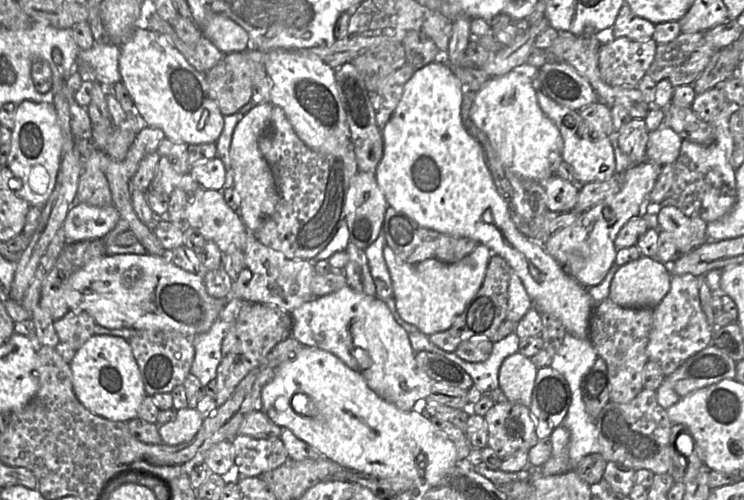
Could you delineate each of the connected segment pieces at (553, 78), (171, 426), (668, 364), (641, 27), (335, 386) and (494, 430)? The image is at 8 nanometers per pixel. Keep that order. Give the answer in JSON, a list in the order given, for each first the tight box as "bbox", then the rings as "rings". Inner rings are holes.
[{"bbox":[537,62,598,112],"rings":[[[547,62],[537,69],[540,90],[558,105],[579,112],[585,106],[598,102],[598,96],[589,81],[566,62]]]},{"bbox":[158,409,203,445],"rings":[[[179,409],[174,420],[159,425],[158,432],[162,443],[178,445],[190,441],[199,431],[202,422],[203,418],[196,409]]]},{"bbox":[646,274,713,377],"rings":[[[691,274],[672,275],[669,292],[654,308],[646,354],[648,359],[661,366],[666,377],[691,356],[711,345],[713,327],[701,307],[699,293],[699,277]]]},{"bbox":[612,3,654,40],"rings":[[[624,3],[612,27],[612,40],[622,37],[631,40],[649,40],[652,39],[654,31],[653,23],[636,16],[629,5]]]},{"bbox":[261,346,456,484],"rings":[[[304,346],[294,359],[283,363],[274,370],[275,375],[272,380],[265,384],[261,389],[261,411],[273,423],[281,428],[290,429],[296,437],[313,446],[325,457],[340,464],[341,466],[382,478],[420,478],[421,480],[426,480],[429,484],[436,484],[441,477],[443,477],[452,467],[456,465],[456,448],[454,443],[448,439],[447,435],[443,431],[435,427],[435,425],[424,415],[425,413],[421,413],[414,409],[404,411],[398,408],[395,404],[387,401],[369,386],[367,380],[362,374],[348,367],[334,354],[317,347]],[[297,394],[303,395],[303,398],[298,401],[301,403],[306,402],[305,413],[297,412],[292,406],[292,399]]]},{"bbox":[484,400,539,459],"rings":[[[506,400],[490,408],[484,419],[488,426],[487,446],[501,459],[520,449],[529,450],[539,440],[529,406]]]}]

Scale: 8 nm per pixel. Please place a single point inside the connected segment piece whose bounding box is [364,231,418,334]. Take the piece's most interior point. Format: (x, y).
(380, 273)

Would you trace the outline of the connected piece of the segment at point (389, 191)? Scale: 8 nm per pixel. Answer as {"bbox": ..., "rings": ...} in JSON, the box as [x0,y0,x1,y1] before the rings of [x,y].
{"bbox":[375,58,595,339],"rings":[[[444,58],[439,61],[429,63],[421,69],[416,70],[411,79],[405,84],[402,97],[393,115],[381,131],[383,138],[383,157],[375,171],[376,181],[383,191],[388,205],[396,211],[407,214],[422,227],[451,236],[468,237],[489,248],[493,255],[502,257],[508,263],[510,269],[519,276],[528,295],[533,301],[533,308],[536,308],[539,311],[544,311],[558,319],[565,327],[567,333],[570,333],[580,339],[588,339],[590,318],[595,308],[594,301],[588,292],[588,288],[582,286],[578,281],[576,281],[561,264],[559,264],[546,252],[544,248],[545,244],[531,242],[516,228],[515,224],[511,220],[508,205],[500,196],[495,186],[492,174],[487,165],[487,156],[483,144],[469,133],[463,123],[461,115],[463,96],[463,84],[461,80],[452,72],[451,67],[444,61]]]}

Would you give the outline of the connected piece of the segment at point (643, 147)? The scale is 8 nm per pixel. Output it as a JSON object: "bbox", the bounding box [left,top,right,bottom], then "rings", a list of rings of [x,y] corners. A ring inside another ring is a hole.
{"bbox":[615,119,650,165],"rings":[[[633,119],[615,133],[620,150],[629,157],[632,165],[647,161],[650,132],[646,128],[645,120]]]}

